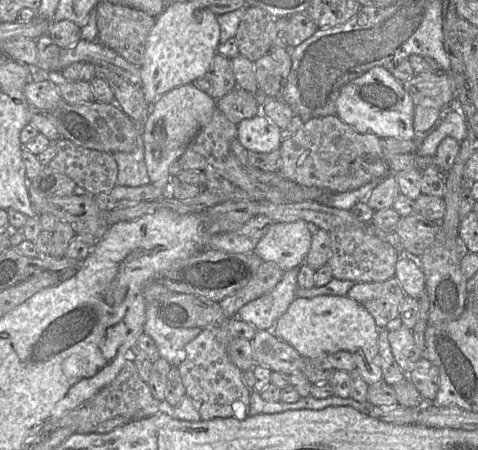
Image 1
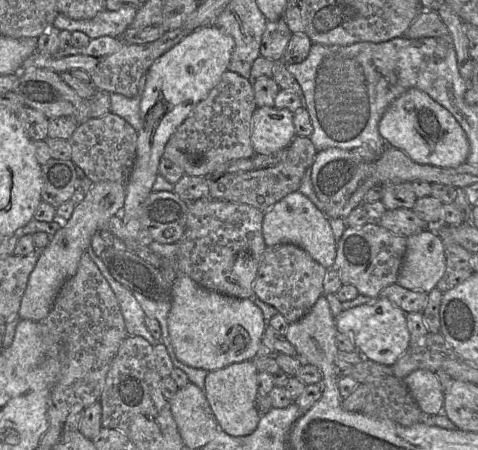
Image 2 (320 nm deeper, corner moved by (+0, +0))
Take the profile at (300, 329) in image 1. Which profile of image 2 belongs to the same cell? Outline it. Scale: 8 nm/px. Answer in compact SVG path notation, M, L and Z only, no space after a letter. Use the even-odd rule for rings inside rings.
M377 298L372 304L343 310L335 317L335 325L338 333L351 336L356 350L361 353L364 359L385 366L394 365L410 347L406 313L388 299Z

